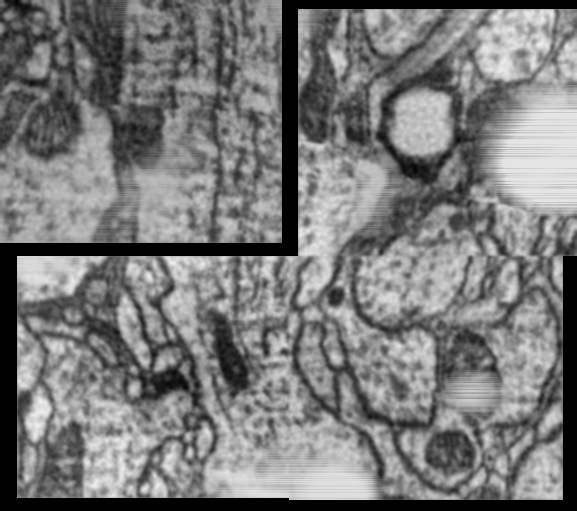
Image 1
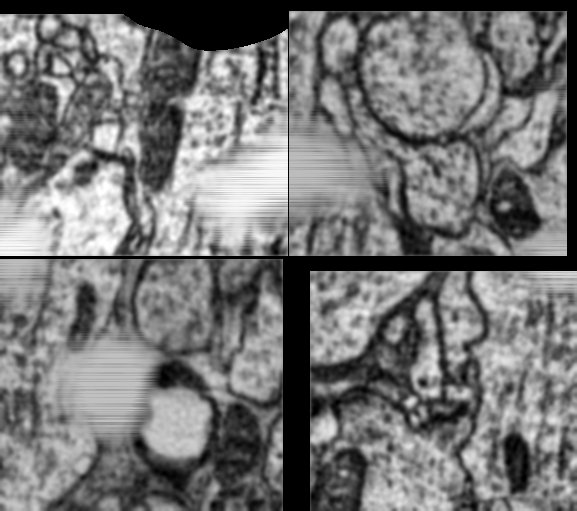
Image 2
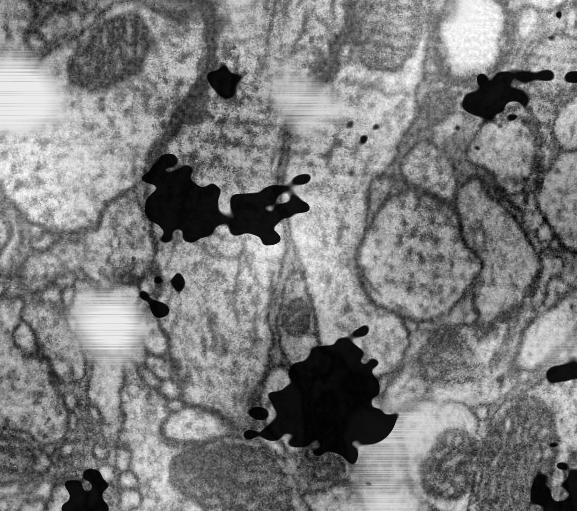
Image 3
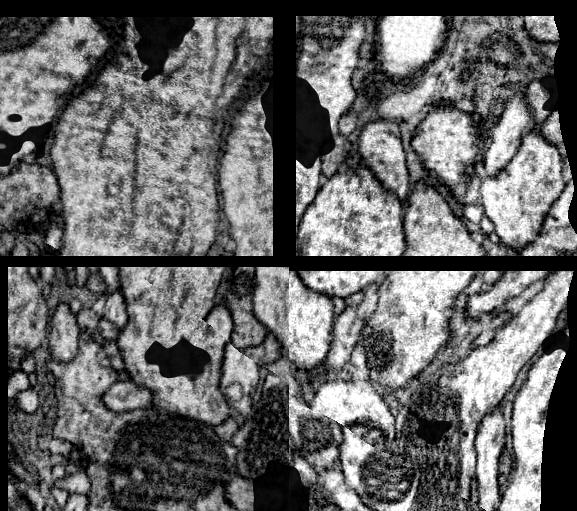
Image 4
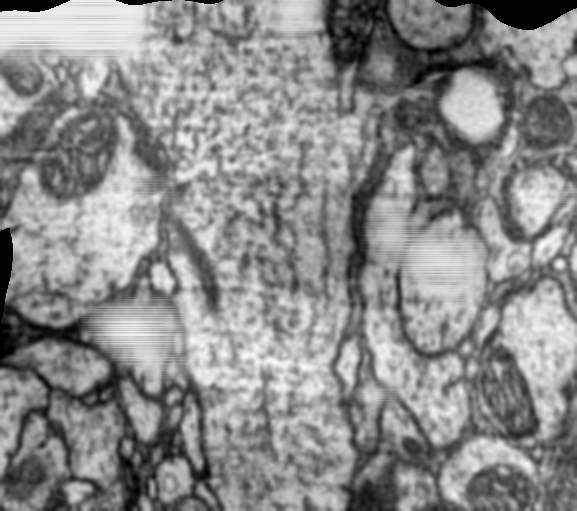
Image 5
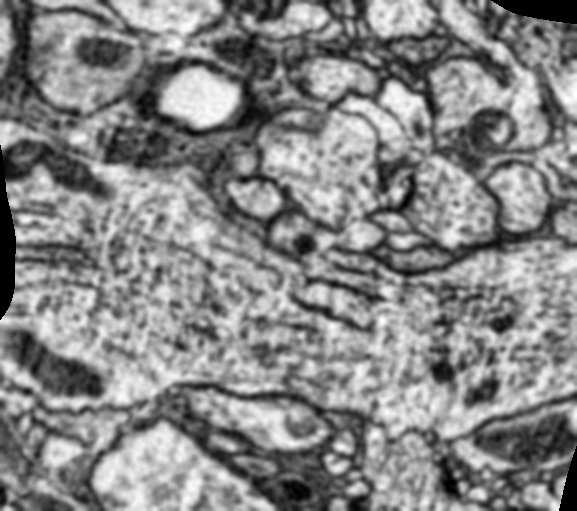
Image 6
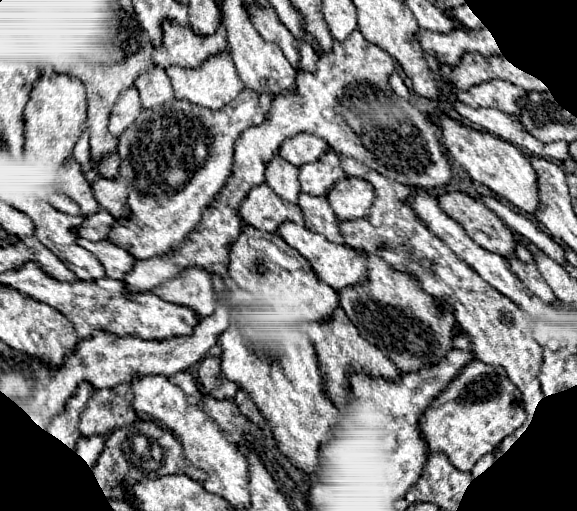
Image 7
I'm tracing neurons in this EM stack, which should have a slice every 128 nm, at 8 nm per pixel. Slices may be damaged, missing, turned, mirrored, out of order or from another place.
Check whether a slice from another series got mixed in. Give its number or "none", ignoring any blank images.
7

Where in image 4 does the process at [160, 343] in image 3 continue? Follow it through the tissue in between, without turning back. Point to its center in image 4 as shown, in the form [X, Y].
[115, 307]

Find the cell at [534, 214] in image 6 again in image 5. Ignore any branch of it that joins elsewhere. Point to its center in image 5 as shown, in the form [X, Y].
[488, 479]

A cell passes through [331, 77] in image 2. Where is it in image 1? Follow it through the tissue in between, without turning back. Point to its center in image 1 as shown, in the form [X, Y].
[336, 355]

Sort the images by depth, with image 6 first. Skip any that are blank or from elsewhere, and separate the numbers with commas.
6, 2, 1, 5, 4, 3

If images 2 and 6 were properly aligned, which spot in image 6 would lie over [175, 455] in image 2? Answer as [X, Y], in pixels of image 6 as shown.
[219, 100]

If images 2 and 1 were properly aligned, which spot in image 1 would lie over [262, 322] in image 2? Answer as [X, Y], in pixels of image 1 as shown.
[518, 17]

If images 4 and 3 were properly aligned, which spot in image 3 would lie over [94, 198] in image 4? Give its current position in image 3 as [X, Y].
[176, 243]

